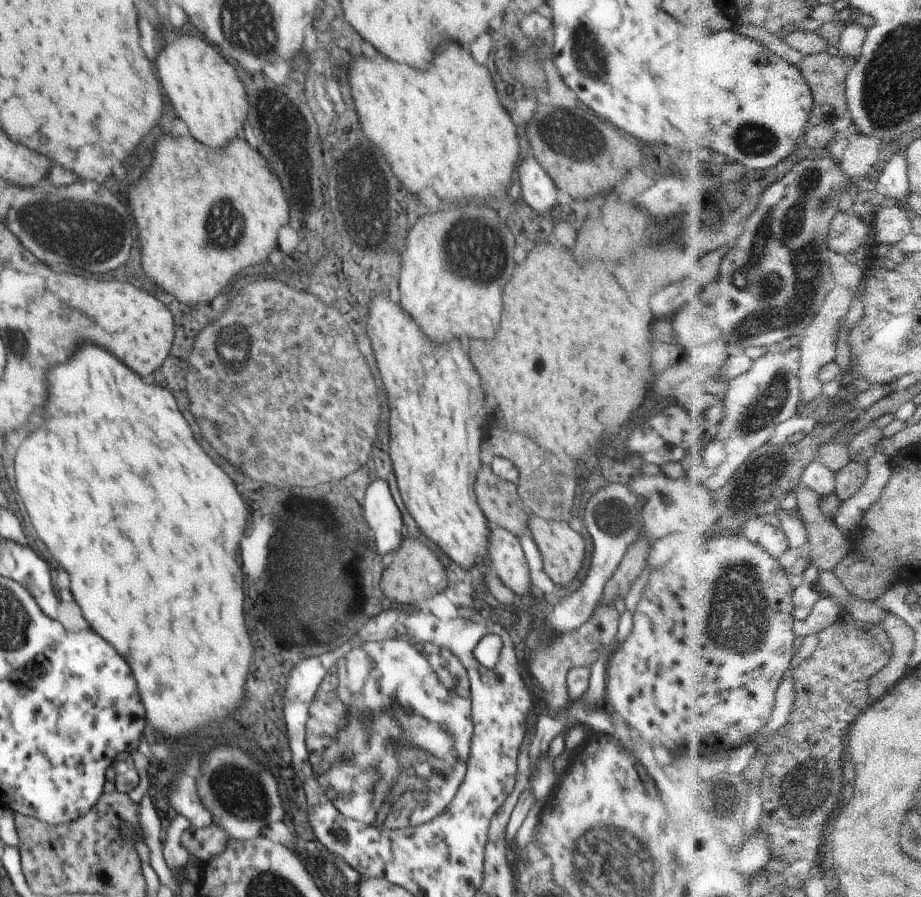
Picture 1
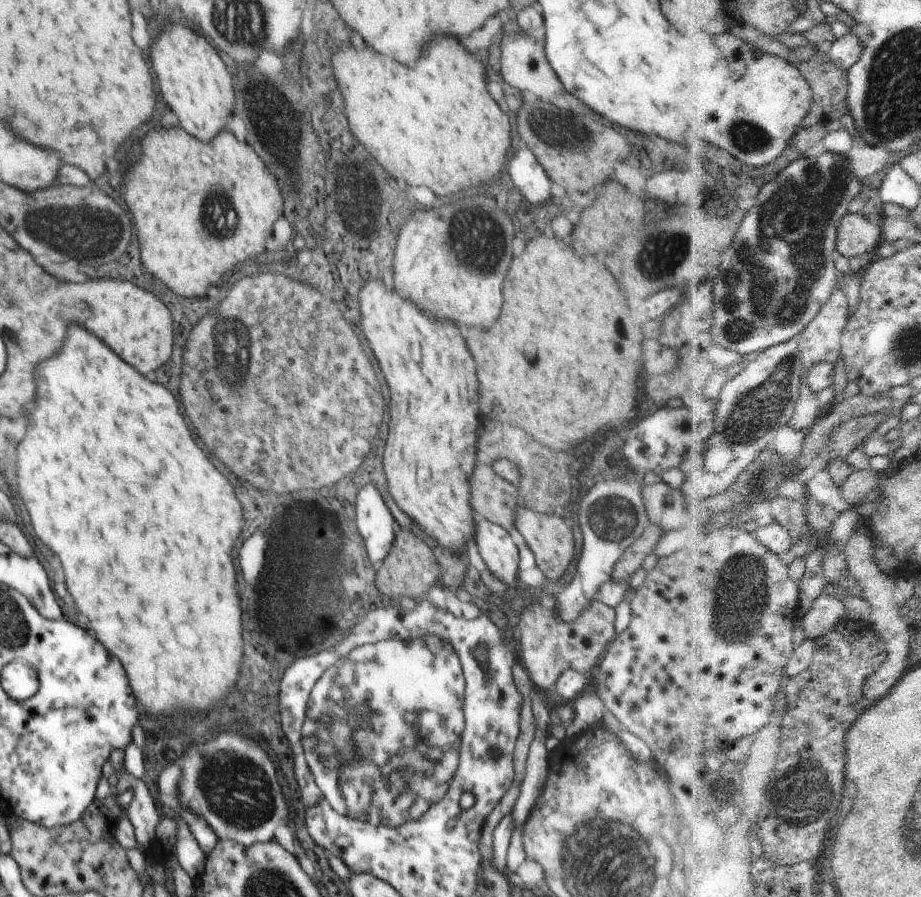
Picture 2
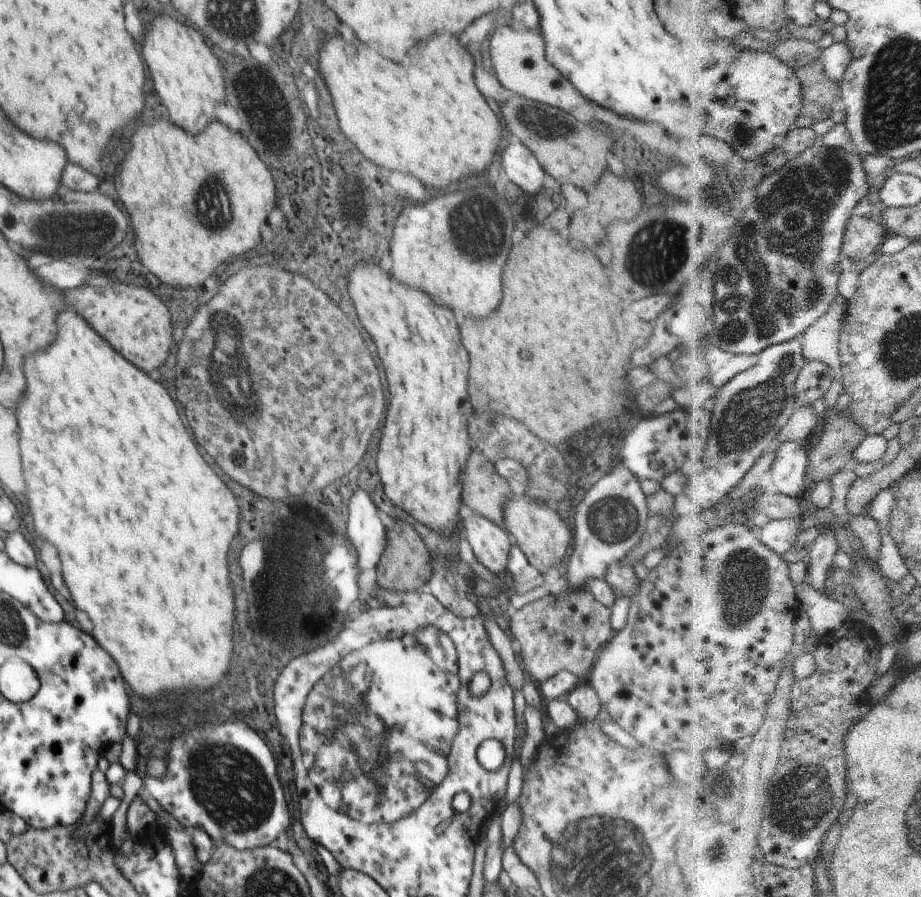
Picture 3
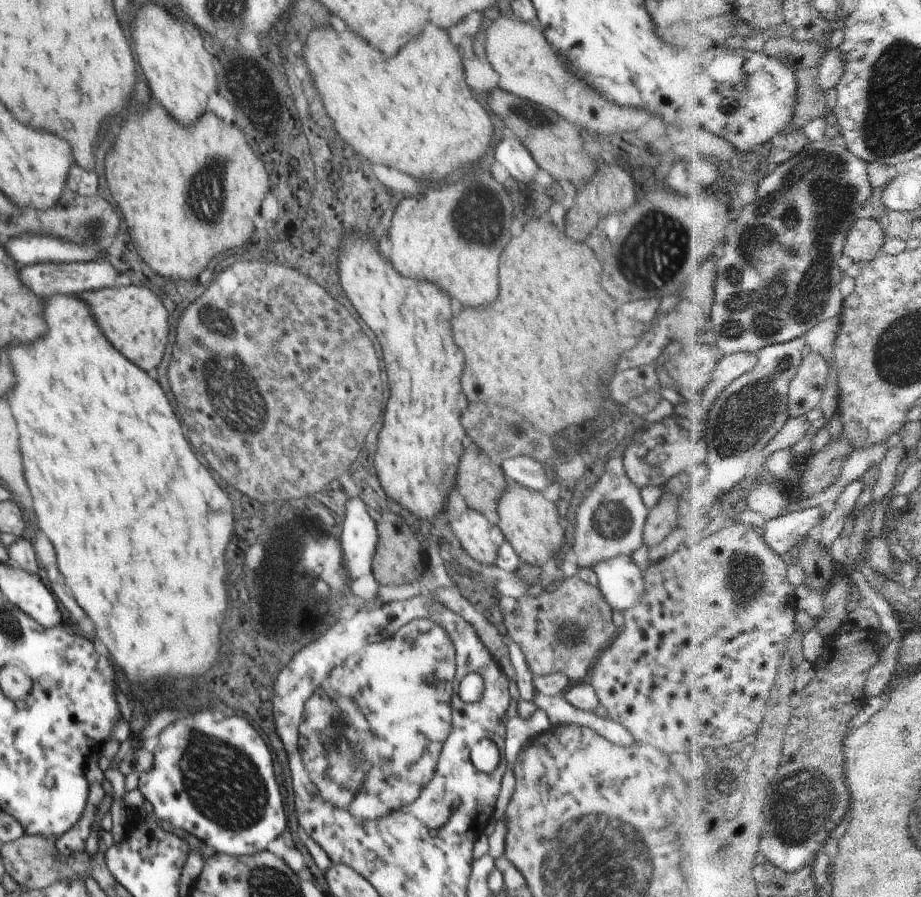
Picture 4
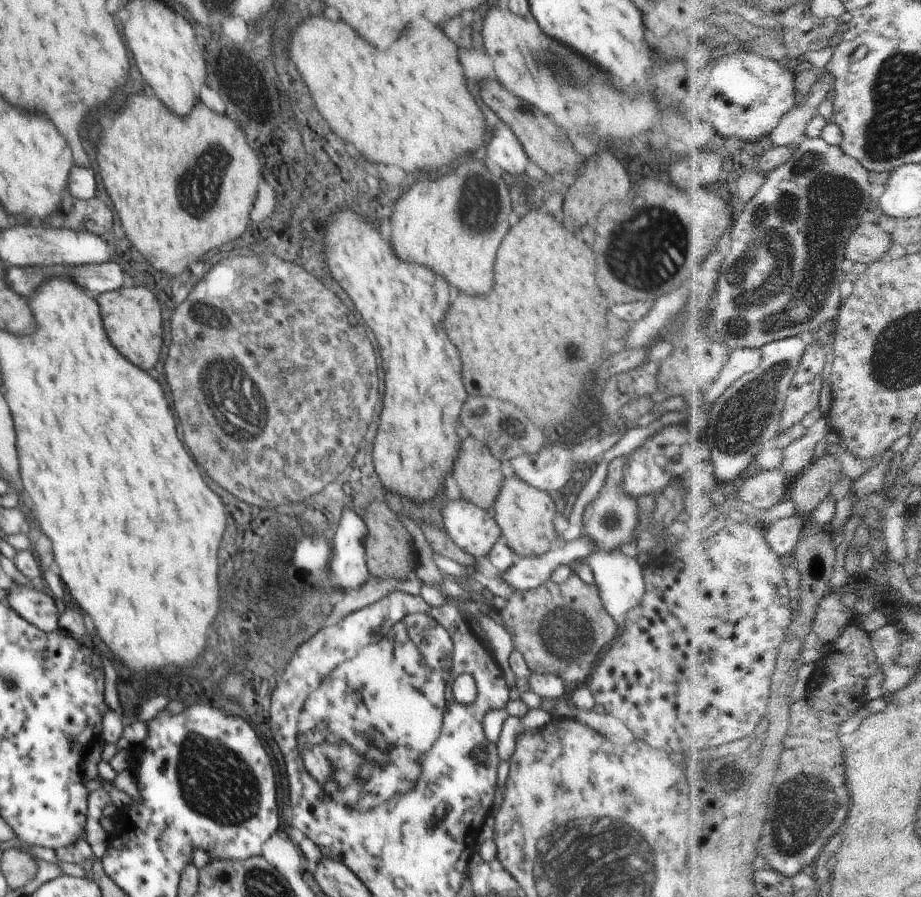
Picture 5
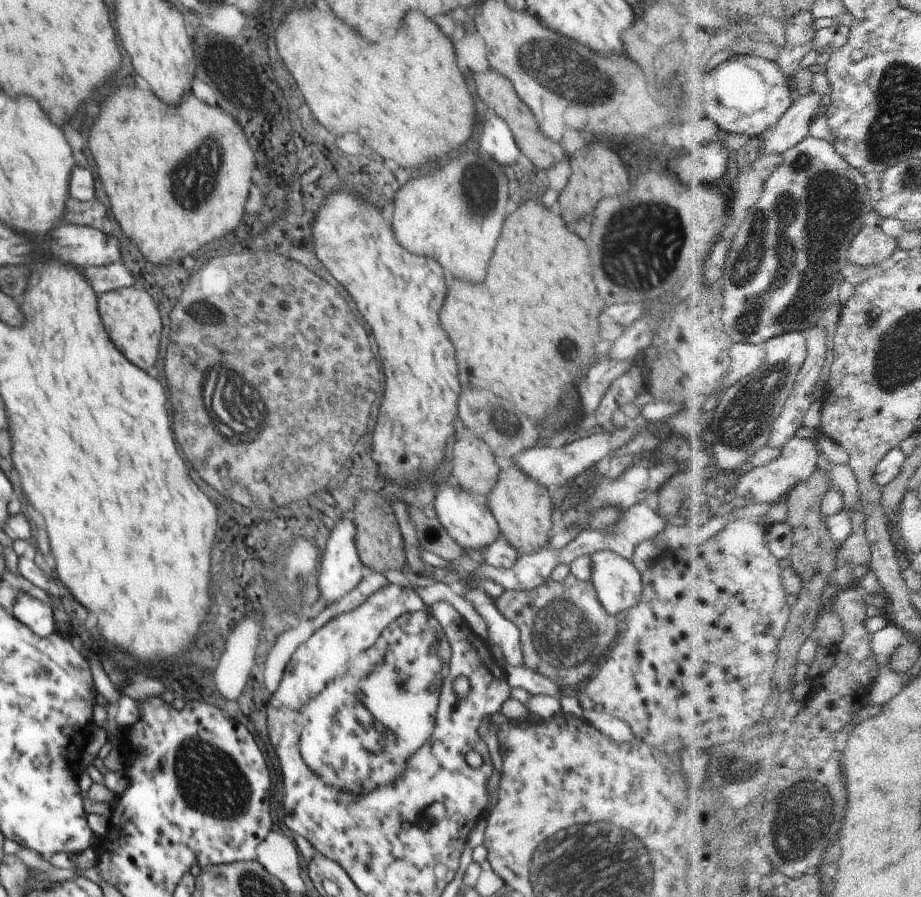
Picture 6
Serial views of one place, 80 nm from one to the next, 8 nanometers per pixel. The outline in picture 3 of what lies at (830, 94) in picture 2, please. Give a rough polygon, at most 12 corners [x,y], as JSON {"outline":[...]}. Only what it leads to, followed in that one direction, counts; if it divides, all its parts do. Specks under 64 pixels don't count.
{"outline":[[823,57],[797,71],[805,107],[796,128],[831,119],[843,100]]}

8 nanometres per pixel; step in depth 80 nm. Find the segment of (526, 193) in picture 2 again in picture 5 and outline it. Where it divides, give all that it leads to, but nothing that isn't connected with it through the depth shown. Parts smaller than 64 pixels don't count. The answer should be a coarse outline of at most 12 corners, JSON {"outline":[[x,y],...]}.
{"outline":[[506,124],[484,152],[508,174],[526,179],[529,156]]}

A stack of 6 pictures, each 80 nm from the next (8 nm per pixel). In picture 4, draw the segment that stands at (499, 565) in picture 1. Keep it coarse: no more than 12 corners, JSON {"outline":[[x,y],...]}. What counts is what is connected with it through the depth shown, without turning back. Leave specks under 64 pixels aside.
{"outline":[[468,508],[450,524],[464,552],[495,564],[501,528]]}

